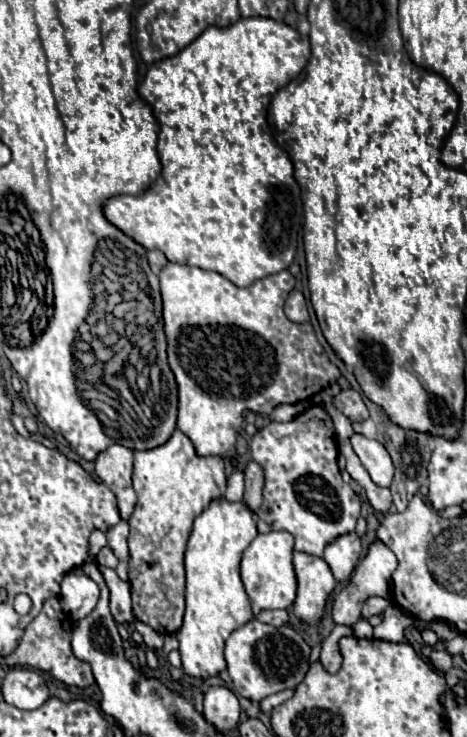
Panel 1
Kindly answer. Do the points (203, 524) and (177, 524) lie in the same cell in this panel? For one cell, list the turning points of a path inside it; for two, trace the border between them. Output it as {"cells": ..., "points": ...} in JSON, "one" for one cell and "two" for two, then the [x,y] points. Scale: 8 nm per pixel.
{"cells":"two","points":[[188,542],[193,527],[194,519],[198,515],[200,515],[200,513],[202,513],[202,511],[204,511],[204,509],[214,499],[224,496]]}

